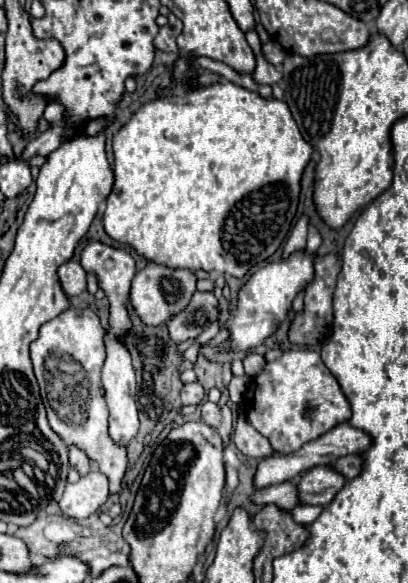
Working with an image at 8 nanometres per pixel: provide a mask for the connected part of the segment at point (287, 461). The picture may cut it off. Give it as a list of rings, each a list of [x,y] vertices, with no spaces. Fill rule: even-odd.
[[[346,422],[338,424],[332,430],[328,430],[326,434],[318,436],[316,440],[304,444],[300,450],[296,450],[292,454],[272,454],[272,456],[260,460],[258,470],[254,474],[254,486],[256,488],[266,488],[266,486],[272,486],[272,484],[282,484],[282,482],[294,480],[296,476],[300,476],[302,472],[306,472],[314,466],[328,466],[340,456],[360,452],[360,448],[368,448],[368,436],[364,436],[364,432],[356,432],[356,428],[352,428]]]

